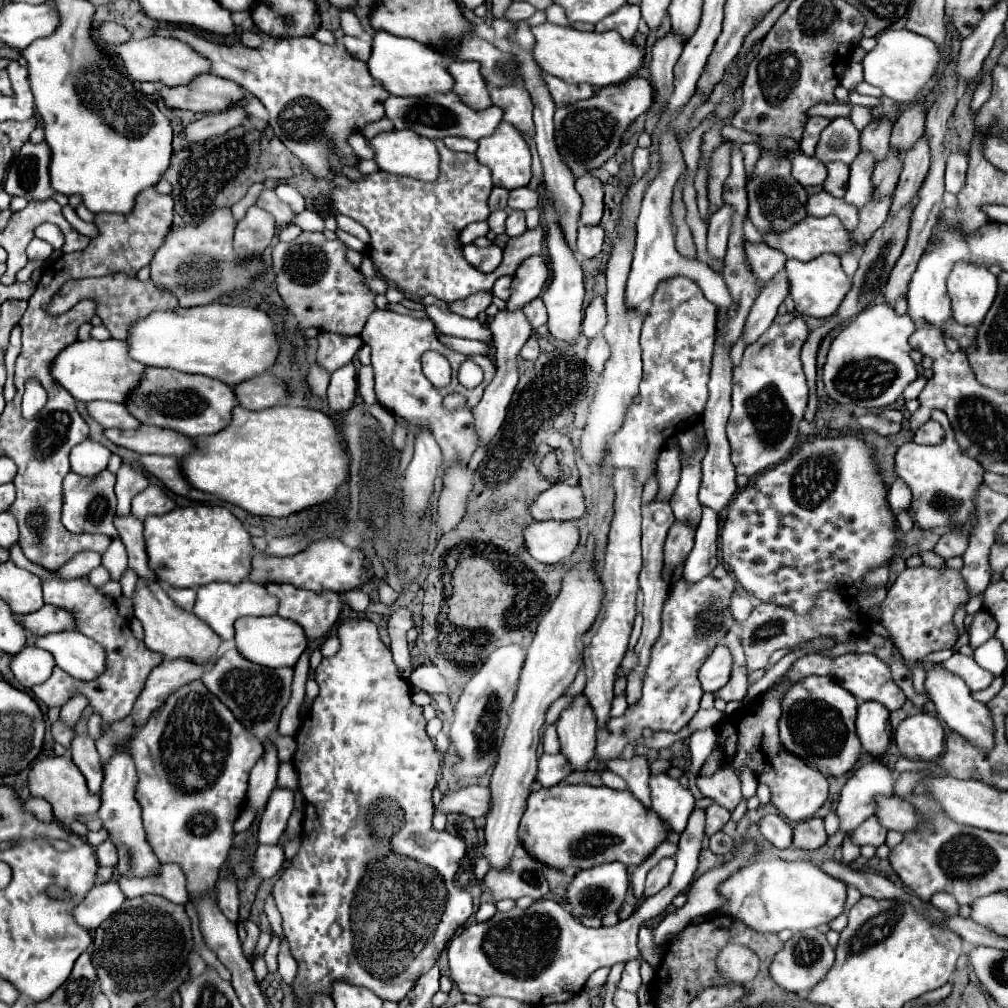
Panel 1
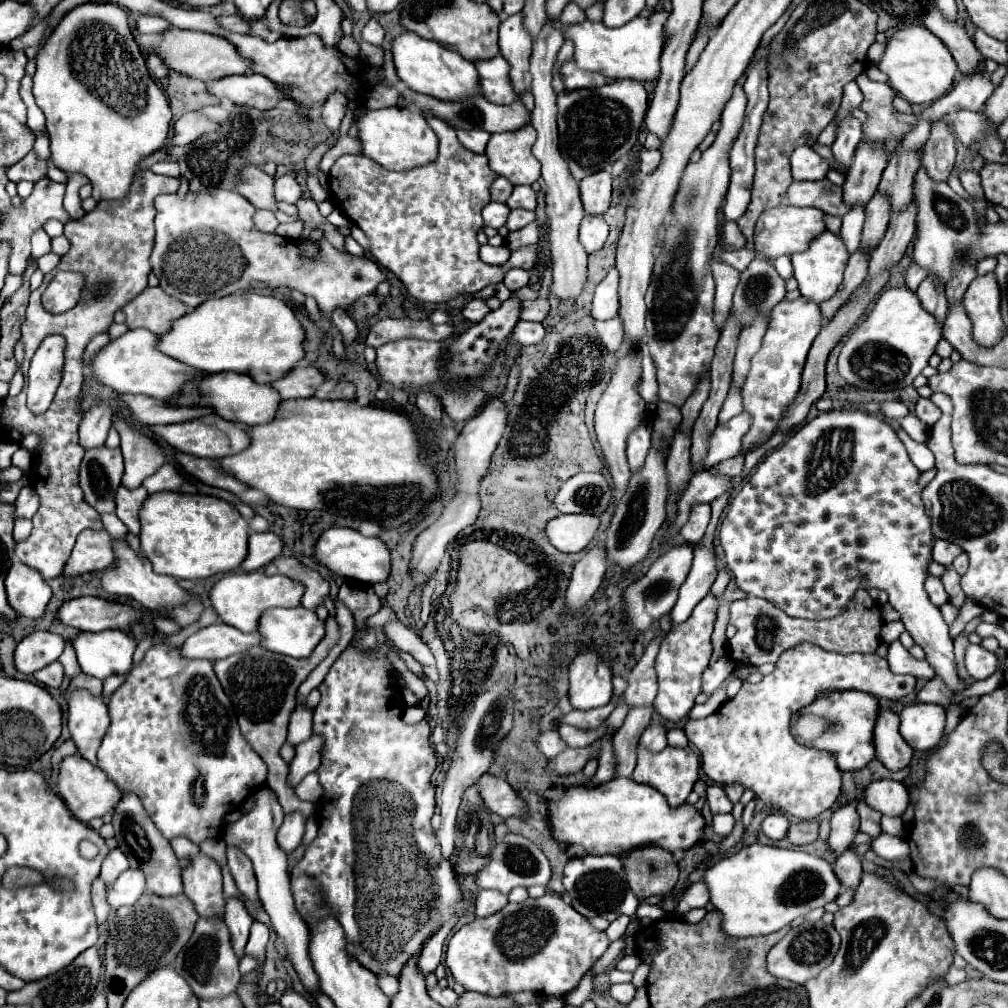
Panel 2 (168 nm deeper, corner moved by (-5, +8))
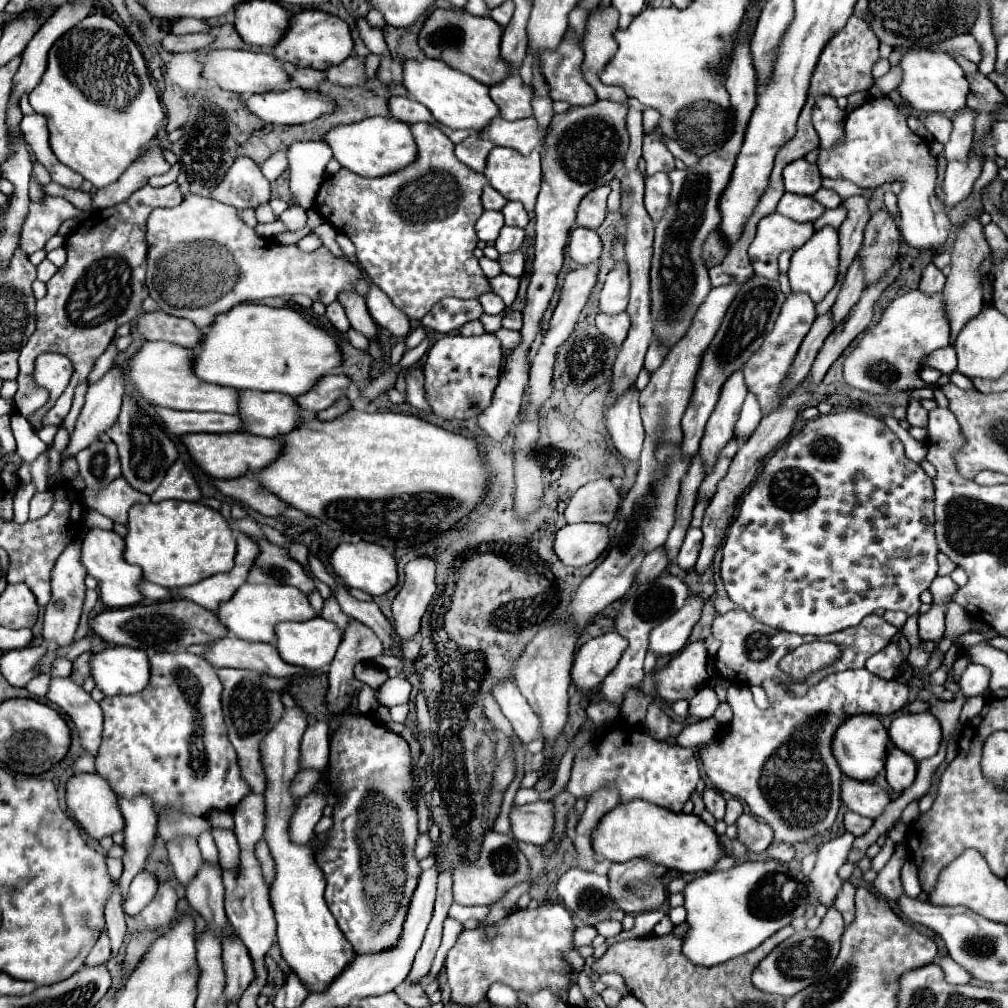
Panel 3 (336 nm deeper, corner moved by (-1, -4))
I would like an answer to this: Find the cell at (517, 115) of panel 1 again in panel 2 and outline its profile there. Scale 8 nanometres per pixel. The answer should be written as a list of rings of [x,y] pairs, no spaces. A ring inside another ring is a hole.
[[[518,12],[514,16],[508,16],[500,24],[500,52],[508,60],[510,68],[510,80],[516,90],[516,94],[522,94],[526,88],[530,88],[532,76],[530,76],[530,52],[532,52],[532,38],[528,30],[524,28],[524,14]]]

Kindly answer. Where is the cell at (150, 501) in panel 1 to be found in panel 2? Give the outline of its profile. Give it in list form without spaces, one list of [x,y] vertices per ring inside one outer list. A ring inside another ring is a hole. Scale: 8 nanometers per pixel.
[[[164,464],[152,478],[146,478],[142,486],[148,490],[148,494],[156,494],[162,490],[196,492],[196,486],[190,480],[186,480],[186,476],[174,464]]]

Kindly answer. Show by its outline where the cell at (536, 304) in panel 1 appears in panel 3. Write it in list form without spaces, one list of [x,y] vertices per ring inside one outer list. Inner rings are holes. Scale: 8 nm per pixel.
[[[508,312],[506,316],[504,316],[504,320],[502,320],[502,326],[504,328],[508,328],[508,330],[520,330],[520,326],[522,326],[522,312]]]

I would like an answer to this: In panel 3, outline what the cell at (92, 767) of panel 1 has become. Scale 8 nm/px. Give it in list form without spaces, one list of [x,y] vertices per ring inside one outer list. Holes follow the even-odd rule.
[[[52,678],[48,700],[70,716],[78,732],[80,746],[94,756],[102,740],[102,710],[98,702],[94,702],[92,696],[70,678]]]

